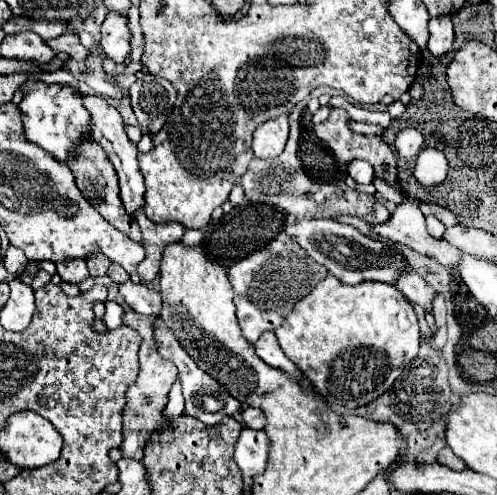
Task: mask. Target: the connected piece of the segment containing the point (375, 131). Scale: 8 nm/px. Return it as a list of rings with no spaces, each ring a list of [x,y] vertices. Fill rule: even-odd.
[[[351,120],[349,122],[349,128],[354,132],[363,135],[381,136],[384,133],[384,129],[379,125],[367,124],[364,122],[357,122],[354,120]]]

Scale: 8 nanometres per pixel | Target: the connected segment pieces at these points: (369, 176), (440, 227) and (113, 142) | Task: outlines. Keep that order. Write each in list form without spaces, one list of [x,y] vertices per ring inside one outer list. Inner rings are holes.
[[[351,161],[349,165],[347,165],[347,173],[355,179],[355,183],[359,183],[359,185],[369,185],[371,181],[373,181],[373,167],[369,165],[369,163],[365,163],[365,161]]]
[[[429,215],[429,217],[427,217],[427,233],[429,233],[433,239],[437,239],[437,241],[443,241],[445,225],[443,225],[443,223],[441,223],[437,217]]]
[[[81,93],[81,99],[83,99],[83,107],[91,113],[91,135],[93,139],[107,151],[117,175],[119,175],[119,187],[121,187],[121,203],[123,203],[123,209],[127,211],[127,215],[131,219],[135,219],[135,213],[139,209],[143,209],[143,193],[145,193],[145,185],[143,185],[143,177],[141,177],[141,171],[139,171],[139,165],[137,165],[137,145],[129,143],[127,135],[125,135],[125,123],[119,115],[119,111],[109,105],[103,97],[97,97],[97,95],[87,95],[87,93]]]

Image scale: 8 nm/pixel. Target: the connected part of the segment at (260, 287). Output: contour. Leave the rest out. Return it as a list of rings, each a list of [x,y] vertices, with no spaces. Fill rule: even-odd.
[[[281,233],[265,249],[237,261],[229,269],[229,281],[235,289],[233,301],[237,305],[237,319],[247,341],[255,343],[261,333],[277,329],[293,311],[295,301],[303,299],[309,289],[325,277],[325,267],[317,265],[287,233]]]

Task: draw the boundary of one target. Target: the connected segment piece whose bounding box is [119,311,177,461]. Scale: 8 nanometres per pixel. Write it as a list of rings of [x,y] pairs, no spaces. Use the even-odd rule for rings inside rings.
[[[125,311],[123,313],[123,325],[135,329],[141,337],[141,351],[139,351],[139,363],[141,363],[141,371],[137,375],[137,381],[129,385],[127,393],[125,393],[125,409],[123,409],[123,443],[121,443],[121,453],[123,457],[131,457],[141,461],[143,459],[143,449],[149,443],[149,437],[161,429],[163,425],[163,409],[167,405],[167,397],[171,391],[171,385],[177,379],[177,367],[169,365],[169,361],[165,361],[157,349],[155,349],[155,341],[153,341],[153,317],[145,317],[139,315],[135,311]]]

